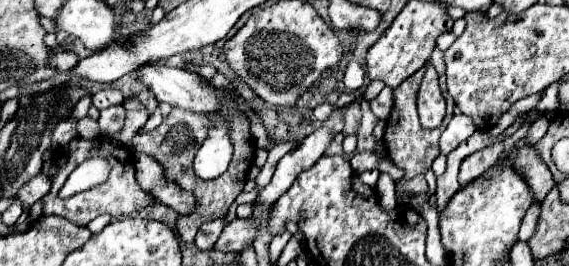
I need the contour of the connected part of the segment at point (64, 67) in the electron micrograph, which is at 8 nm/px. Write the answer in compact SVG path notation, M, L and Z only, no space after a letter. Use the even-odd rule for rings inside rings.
M57 53L57 55L53 57L55 67L59 67L61 71L69 71L71 67L77 65L77 61L79 61L79 57L77 57L75 53Z

